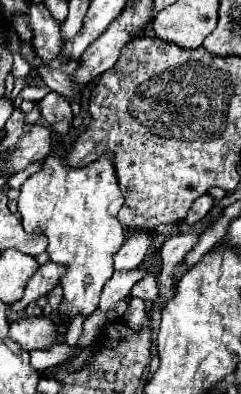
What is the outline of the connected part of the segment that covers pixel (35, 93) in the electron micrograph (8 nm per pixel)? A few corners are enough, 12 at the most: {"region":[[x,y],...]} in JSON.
{"region":[[27,86],[21,90],[23,100],[39,102],[49,88]]}

